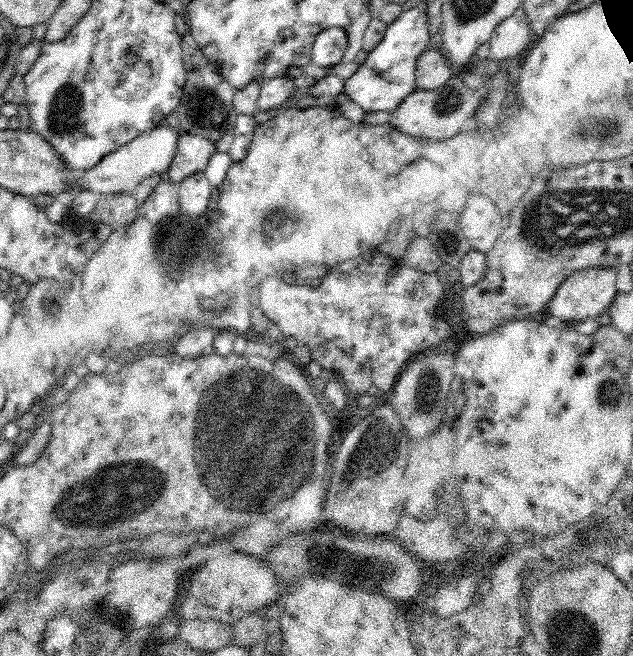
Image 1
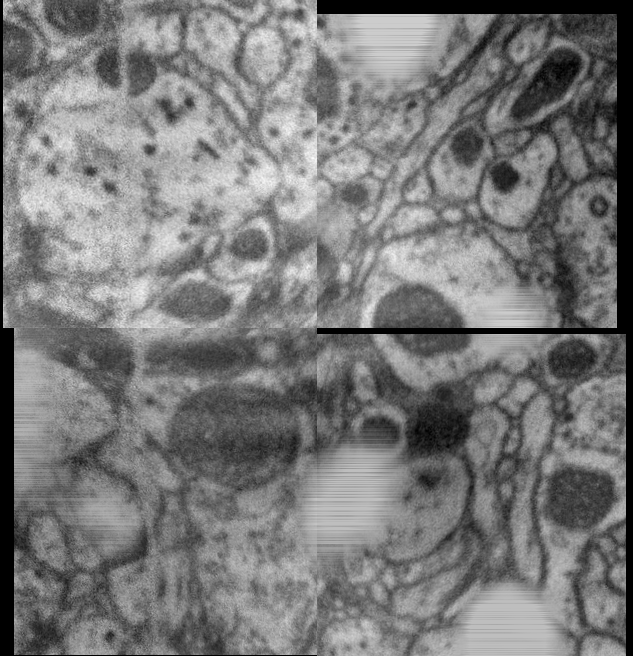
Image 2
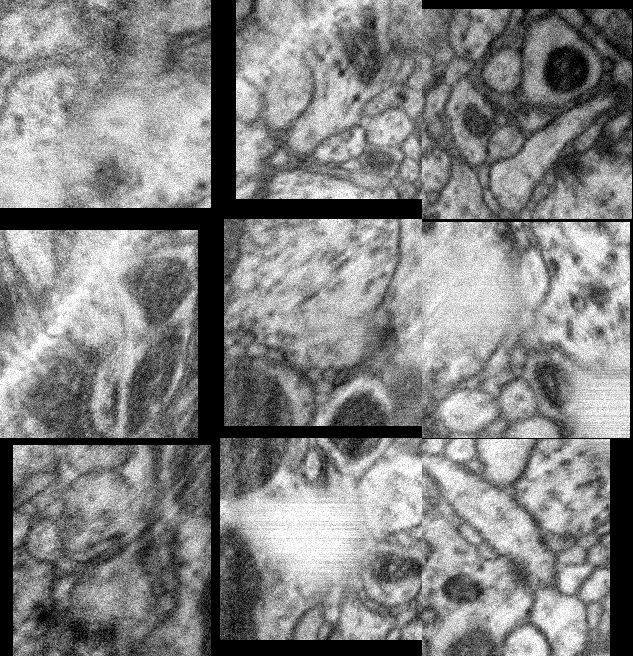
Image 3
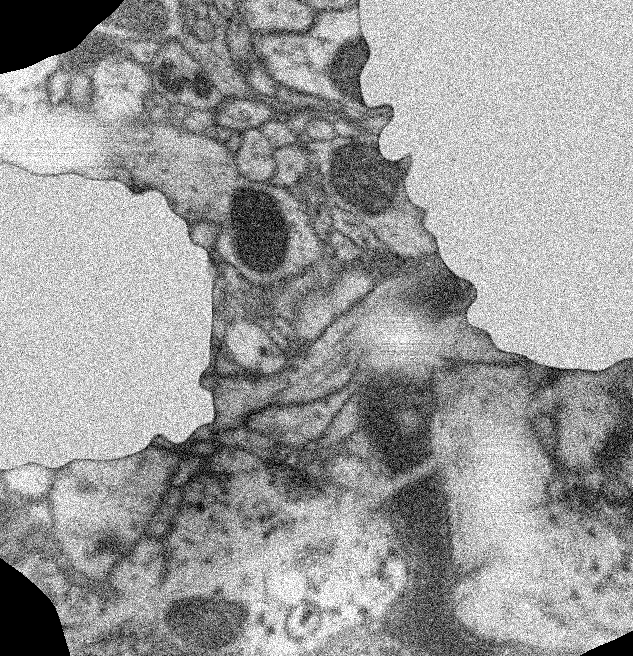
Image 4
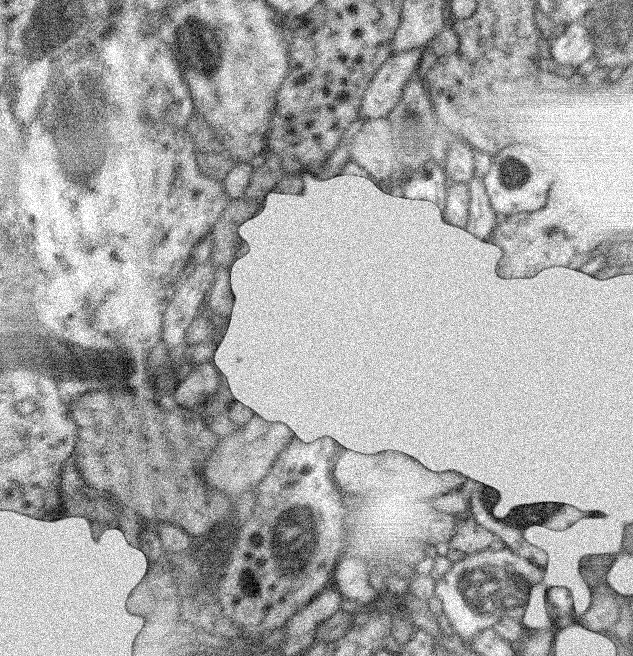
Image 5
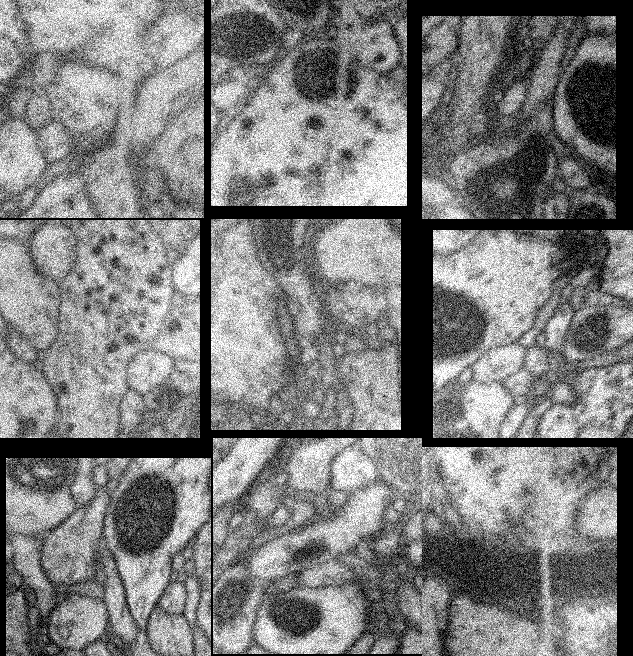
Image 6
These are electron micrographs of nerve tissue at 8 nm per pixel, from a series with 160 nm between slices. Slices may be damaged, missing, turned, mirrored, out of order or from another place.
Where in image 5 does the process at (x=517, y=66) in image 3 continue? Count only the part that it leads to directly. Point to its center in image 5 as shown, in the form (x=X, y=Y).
(x=575, y=46)

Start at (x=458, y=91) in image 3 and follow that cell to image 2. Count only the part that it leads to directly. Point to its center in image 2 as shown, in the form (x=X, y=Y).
(x=455, y=169)

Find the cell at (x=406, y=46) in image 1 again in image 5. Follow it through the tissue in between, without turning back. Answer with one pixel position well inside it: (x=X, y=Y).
(x=517, y=182)

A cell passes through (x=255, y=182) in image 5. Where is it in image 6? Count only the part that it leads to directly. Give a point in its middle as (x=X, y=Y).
(x=442, y=43)

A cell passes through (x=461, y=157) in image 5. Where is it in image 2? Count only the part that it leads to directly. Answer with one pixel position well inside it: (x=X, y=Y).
(x=401, y=120)

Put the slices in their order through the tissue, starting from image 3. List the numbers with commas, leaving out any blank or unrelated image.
3, 1, 2, 6, 4, 5

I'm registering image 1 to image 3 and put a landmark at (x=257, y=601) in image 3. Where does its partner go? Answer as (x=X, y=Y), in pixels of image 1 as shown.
(x=85, y=473)

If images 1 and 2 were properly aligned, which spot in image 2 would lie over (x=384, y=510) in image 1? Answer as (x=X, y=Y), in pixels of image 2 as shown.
(x=122, y=330)

